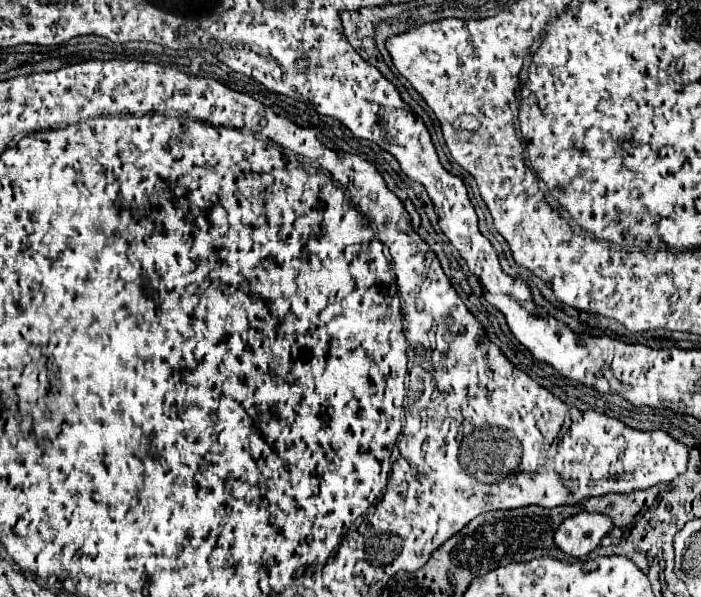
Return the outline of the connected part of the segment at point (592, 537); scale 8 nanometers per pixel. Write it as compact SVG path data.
M579 512L557 528L553 540L555 546L575 558L581 558L589 554L593 548L599 546L601 538L611 530L611 518L603 514L591 514L591 512Z

